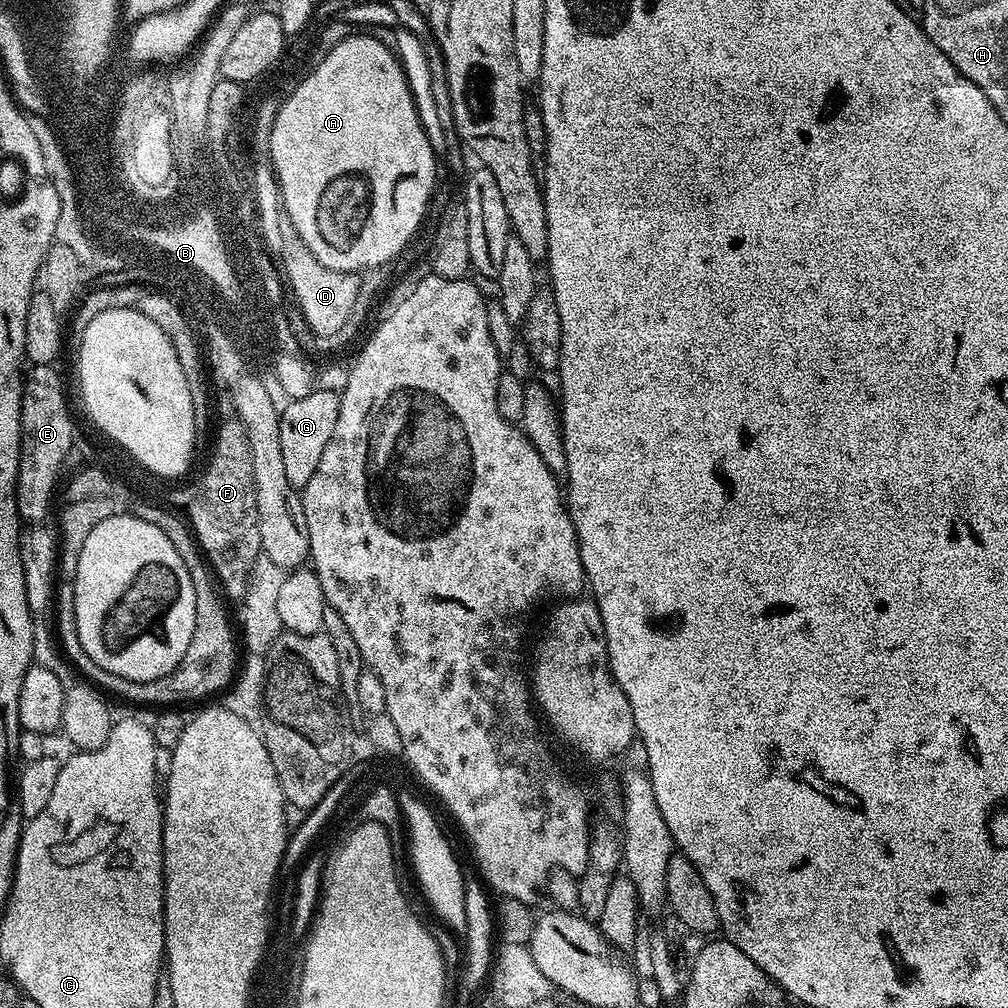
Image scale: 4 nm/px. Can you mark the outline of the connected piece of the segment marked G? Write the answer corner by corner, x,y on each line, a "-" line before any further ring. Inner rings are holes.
317,387
310,394
297,400
289,399
288,405
280,412
280,437
282,438
282,463
286,469
286,478
290,486
303,490
306,482
318,470
318,462
322,459
322,450
330,442
334,434
334,425
338,422
340,409
340,393

